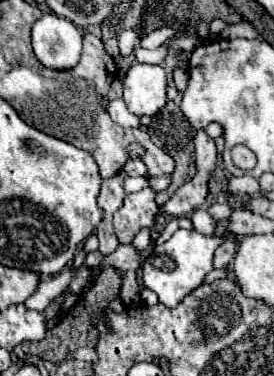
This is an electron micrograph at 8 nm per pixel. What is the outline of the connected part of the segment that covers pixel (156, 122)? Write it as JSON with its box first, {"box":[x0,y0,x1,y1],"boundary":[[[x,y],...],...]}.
{"box":[149,97,195,205],"boundary":[[[179,97],[175,101],[167,101],[167,105],[151,119],[149,135],[157,147],[167,151],[175,159],[175,171],[169,189],[157,193],[157,203],[163,205],[177,187],[181,187],[187,179],[195,177],[195,129],[181,113]]]}

